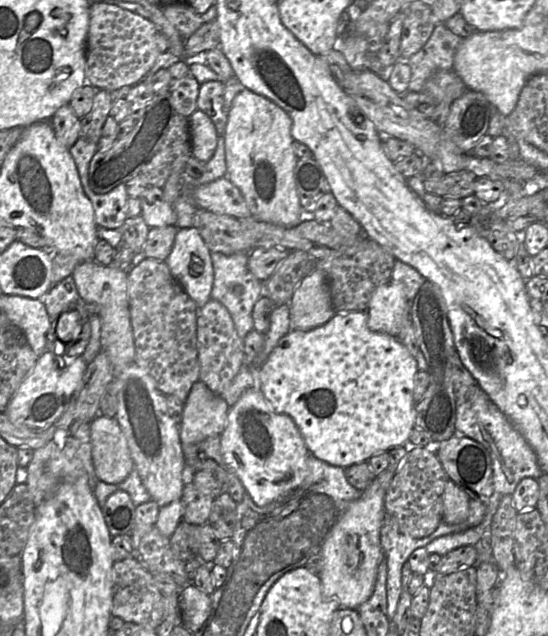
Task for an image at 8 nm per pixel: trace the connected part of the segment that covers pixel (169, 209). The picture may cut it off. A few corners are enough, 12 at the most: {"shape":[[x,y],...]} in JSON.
{"shape":[[151,186],[140,199],[149,228],[176,225],[163,188]]}

